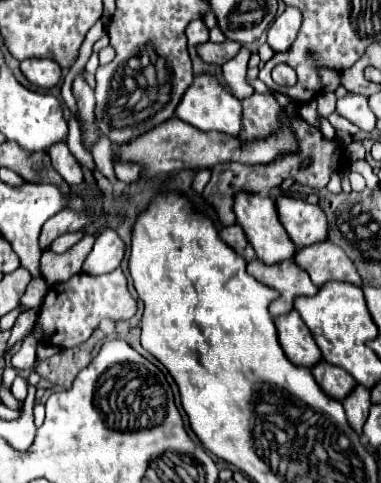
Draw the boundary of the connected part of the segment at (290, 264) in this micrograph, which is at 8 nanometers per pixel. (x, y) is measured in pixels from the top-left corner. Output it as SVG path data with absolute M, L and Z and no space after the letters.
M254 259L248 263L248 273L280 293L280 297L268 307L272 317L288 313L292 309L294 297L314 295L318 291L318 287L310 281L308 273L300 269L292 259L274 265L266 265L260 259Z

